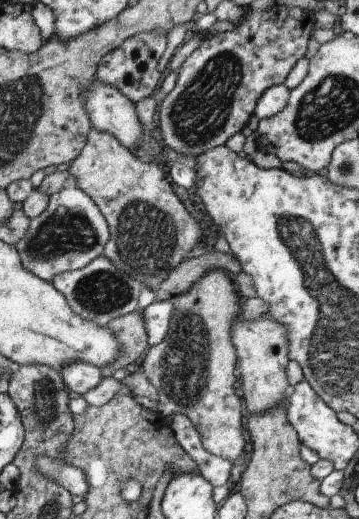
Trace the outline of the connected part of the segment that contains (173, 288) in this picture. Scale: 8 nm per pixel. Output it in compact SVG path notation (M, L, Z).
M199 246L197 256L181 260L178 269L169 270L165 274L165 278L155 288L155 300L171 301L179 292L185 292L189 286L193 286L193 282L197 282L211 268L221 268L221 270L227 270L229 274L235 276L242 272L241 266L233 256Z

